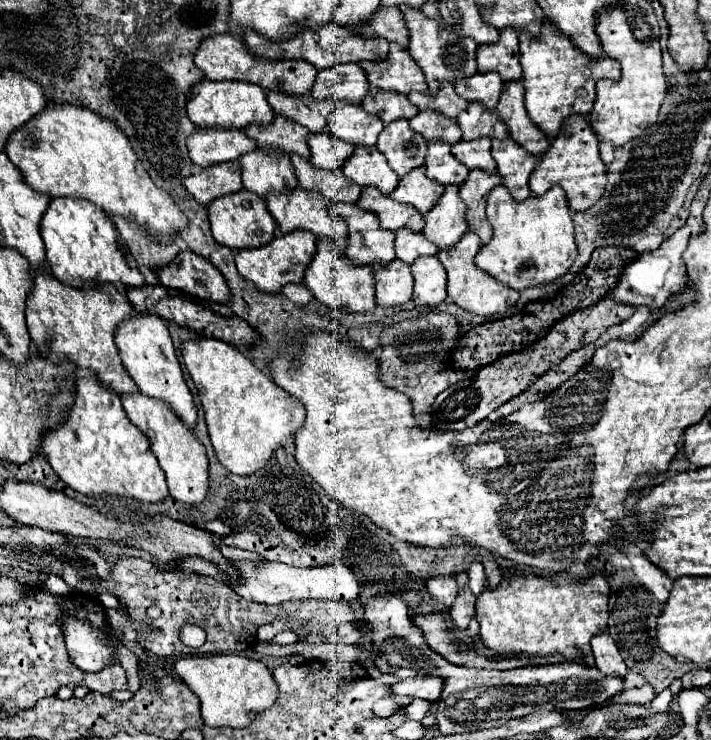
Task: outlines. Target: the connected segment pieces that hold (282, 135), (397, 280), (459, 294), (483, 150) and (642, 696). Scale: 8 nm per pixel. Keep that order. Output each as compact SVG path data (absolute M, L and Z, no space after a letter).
M275 114L271 120L271 126L247 126L245 134L253 140L257 140L257 146L263 148L279 148L287 154L299 154L303 158L309 158L309 146L307 146L307 130L301 126L295 126L295 122L287 122L287 118Z
M397 258L387 266L387 270L373 270L375 274L375 298L379 306L397 306L411 300L413 276L411 266L399 262Z
M467 230L463 234L463 238L451 246L451 250L439 250L437 256L441 260L441 264L447 270L447 294L449 298L461 306L463 310L475 312L479 316L493 316L493 314L503 314L509 306L515 306L515 302L519 300L519 292L511 290L507 286L499 286L499 282L495 282L495 278L489 278L487 274L483 274L483 270L479 270L475 266L475 254L479 252L481 242L479 236L473 230Z
M475 138L471 142L459 140L451 146L451 154L463 162L467 168L481 168L485 172L495 172L495 160L491 156L491 140L489 138Z
M643 684L639 688L625 690L623 694L617 694L611 702L615 704L649 704L655 698L655 692L649 684Z

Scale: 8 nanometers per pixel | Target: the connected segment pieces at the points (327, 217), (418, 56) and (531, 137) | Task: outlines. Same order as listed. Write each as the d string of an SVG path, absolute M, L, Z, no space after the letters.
M295 188L295 194L271 194L271 198L265 198L267 208L271 212L271 216L277 220L279 232L293 232L293 230L309 230L313 232L317 238L331 238L341 250L345 250L347 246L347 226L341 218L335 218L323 196L321 194L307 194L307 190L303 188Z
M401 6L399 8L405 18L405 26L409 30L409 52L415 58L415 62L421 66L427 84L429 84L429 94L435 94L443 82L453 82L457 84L463 78L469 78L477 70L475 62L475 52L477 52L477 42L471 38L459 38L451 30L443 30L439 22L427 18L421 10L411 10L411 6Z
M507 82L503 86L503 92L497 104L497 114L507 124L511 138L515 138L531 154L541 156L549 148L549 138L527 118L523 94L525 94L525 88L521 84Z

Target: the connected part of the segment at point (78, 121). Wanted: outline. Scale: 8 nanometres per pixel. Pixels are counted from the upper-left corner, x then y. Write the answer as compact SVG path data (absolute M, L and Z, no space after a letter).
M49 102L43 114L37 114L27 126L11 134L5 154L35 190L51 198L85 198L107 210L109 216L119 214L147 226L157 240L161 236L167 242L187 226L185 214L165 190L153 184L119 126L83 106Z

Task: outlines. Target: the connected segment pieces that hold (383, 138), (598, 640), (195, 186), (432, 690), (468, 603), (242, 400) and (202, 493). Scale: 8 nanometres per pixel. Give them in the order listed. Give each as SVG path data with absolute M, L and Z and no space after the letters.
M395 120L387 124L379 134L377 148L387 156L387 162L397 172L397 176L421 166L427 154L425 138L415 134L407 120Z
M601 632L595 638L591 638L591 652L595 656L595 666L603 672L603 674L621 674L625 676L627 666L619 654L619 648L615 646L613 638L609 636L609 632Z
M219 162L219 166L207 166L207 170L187 176L183 186L201 204L207 204L225 194L239 192L243 190L239 162Z
M417 674L415 678L407 678L393 684L393 692L395 696L415 696L429 702L437 702L443 692L443 678Z
M469 586L459 590L459 594L449 610L449 616L451 616L455 630L467 630L469 620L475 616L475 602L477 602L477 596L471 592Z
M197 338L197 340L185 340L181 344L183 362L199 390L199 398L205 412L205 422L209 430L209 438L213 442L213 448L217 452L219 462L233 474L245 476L259 472L273 452L279 446L285 446L289 438L295 436L295 430L299 430L305 422L305 408L297 398L291 398L285 390L273 384L271 378L267 378L259 368L255 368L235 346L215 340L215 338Z
M137 392L137 394L123 394L121 402L123 402L123 408L125 408L129 420L135 426L139 426L139 430L143 430L143 434L149 438L151 450L157 456L159 466L163 468L163 472L167 476L169 494L183 504L203 502L207 496L207 482L209 482L207 456L205 456L205 448L197 440L195 432L189 430L189 426L185 426L183 420L179 420L179 416L171 408L167 408L167 402L163 402L163 400L147 398L145 394Z

